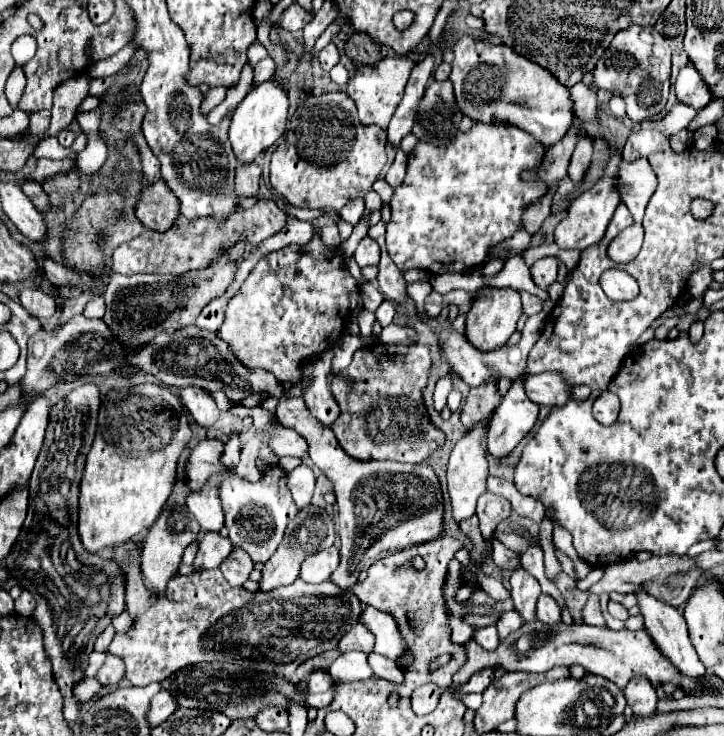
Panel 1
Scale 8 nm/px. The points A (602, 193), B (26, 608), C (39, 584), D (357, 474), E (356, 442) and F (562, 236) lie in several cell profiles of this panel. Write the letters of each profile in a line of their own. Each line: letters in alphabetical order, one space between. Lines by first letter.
A F
B
C
D
E

